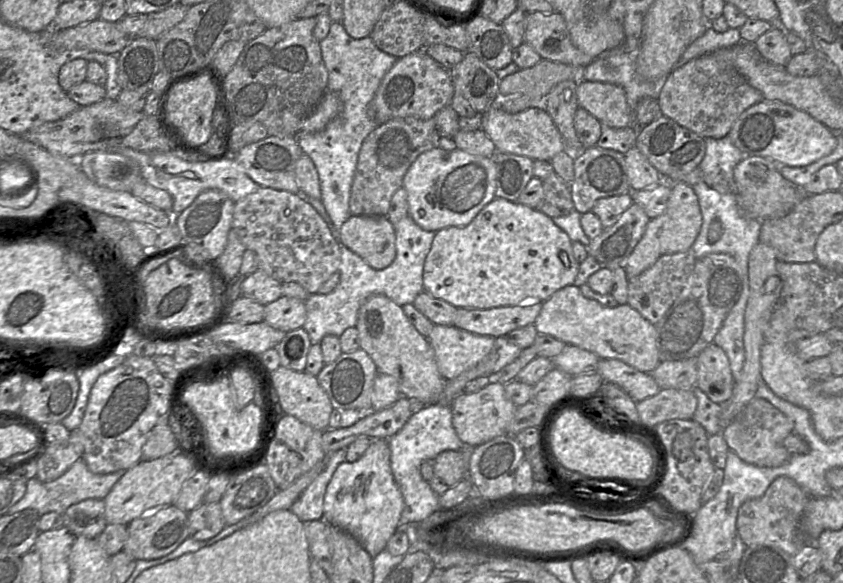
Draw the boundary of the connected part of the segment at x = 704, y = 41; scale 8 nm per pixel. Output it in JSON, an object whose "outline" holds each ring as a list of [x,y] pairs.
{"outline":[[[711,26],[705,33],[691,43],[675,64],[675,68],[682,67],[691,59],[713,52],[720,48],[734,46],[742,41],[737,28],[729,28],[725,32],[717,32]]]}

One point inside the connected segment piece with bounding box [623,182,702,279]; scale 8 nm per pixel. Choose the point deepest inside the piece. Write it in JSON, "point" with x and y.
{"point":[675,230]}

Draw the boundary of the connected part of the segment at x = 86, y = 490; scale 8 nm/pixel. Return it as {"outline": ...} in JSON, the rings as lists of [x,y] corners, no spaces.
{"outline":[[[82,458],[76,460],[69,469],[59,478],[42,482],[33,477],[27,481],[25,495],[13,506],[7,514],[11,515],[26,509],[33,509],[39,515],[49,512],[64,514],[65,511],[76,503],[86,499],[104,499],[114,484],[123,476],[126,470],[118,470],[108,474],[96,474],[91,472]]]}

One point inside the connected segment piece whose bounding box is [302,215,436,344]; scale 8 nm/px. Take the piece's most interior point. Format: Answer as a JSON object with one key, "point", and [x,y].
{"point":[326,314]}

